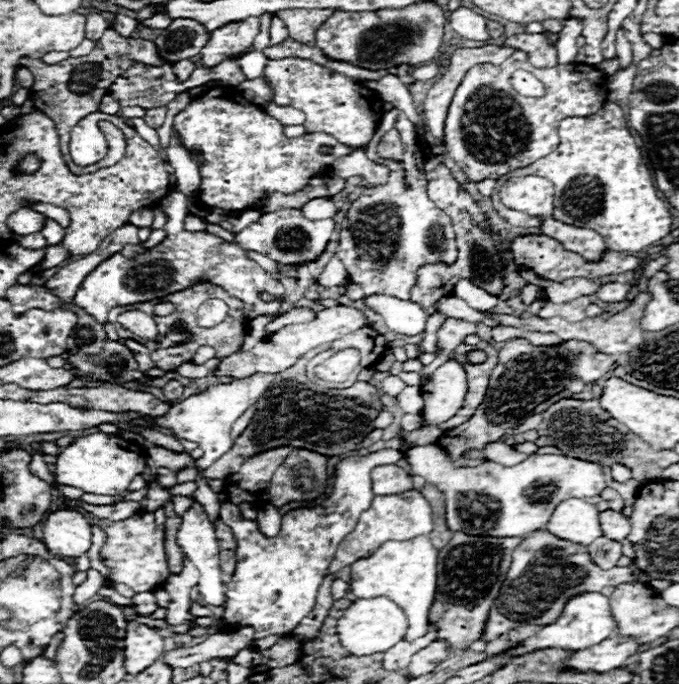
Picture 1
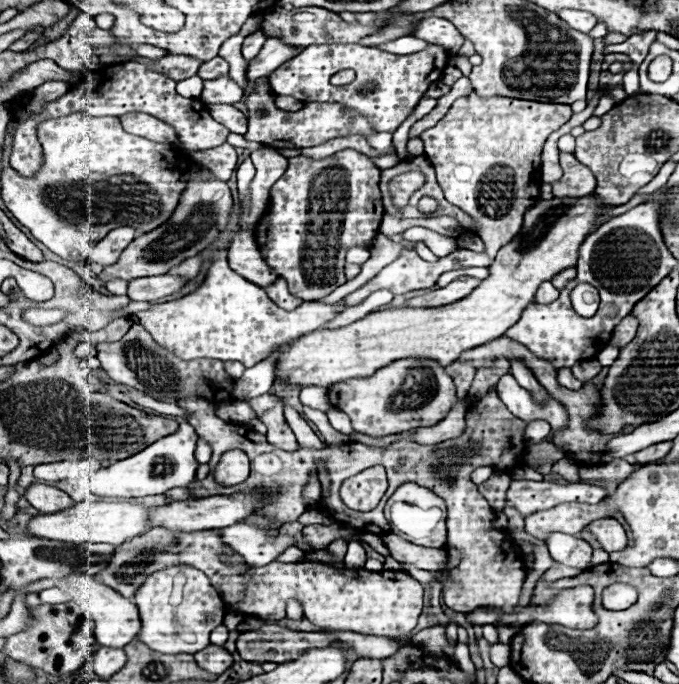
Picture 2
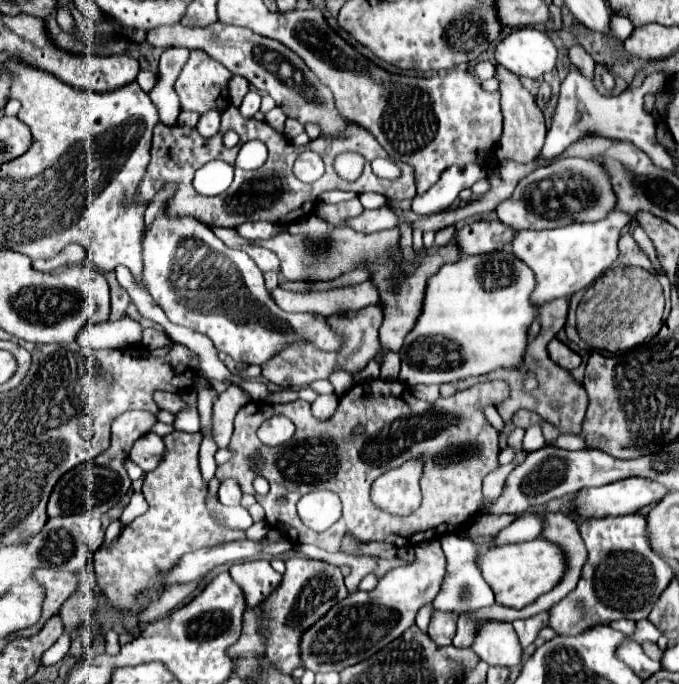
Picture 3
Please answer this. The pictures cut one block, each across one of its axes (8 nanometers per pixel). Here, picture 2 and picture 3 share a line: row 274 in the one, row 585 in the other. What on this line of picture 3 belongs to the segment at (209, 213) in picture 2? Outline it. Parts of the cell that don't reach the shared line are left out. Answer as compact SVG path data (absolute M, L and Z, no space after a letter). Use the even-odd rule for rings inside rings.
M170 432L162 436L164 454L156 470L148 472L144 478L142 494L150 504L150 510L138 516L132 524L124 526L122 534L108 548L96 552L96 574L102 592L112 600L112 604L122 612L132 612L134 616L146 608L150 602L138 602L138 594L154 590L160 586L168 568L176 564L186 552L210 548L222 542L246 540L241 530L228 530L216 524L206 508L206 484L198 466L198 446L202 434Z

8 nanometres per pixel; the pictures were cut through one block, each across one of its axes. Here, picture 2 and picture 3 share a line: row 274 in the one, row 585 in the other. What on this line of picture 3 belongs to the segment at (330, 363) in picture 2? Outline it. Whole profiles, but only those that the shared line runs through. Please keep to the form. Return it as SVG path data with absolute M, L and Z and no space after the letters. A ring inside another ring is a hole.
M536 538L530 542L522 542L522 544L490 548L484 554L480 554L476 562L478 562L478 568L486 584L492 588L496 596L496 604L502 604L506 608L516 608L516 610L528 606L540 594L550 592L560 582L566 570L564 552L556 544L544 538Z

